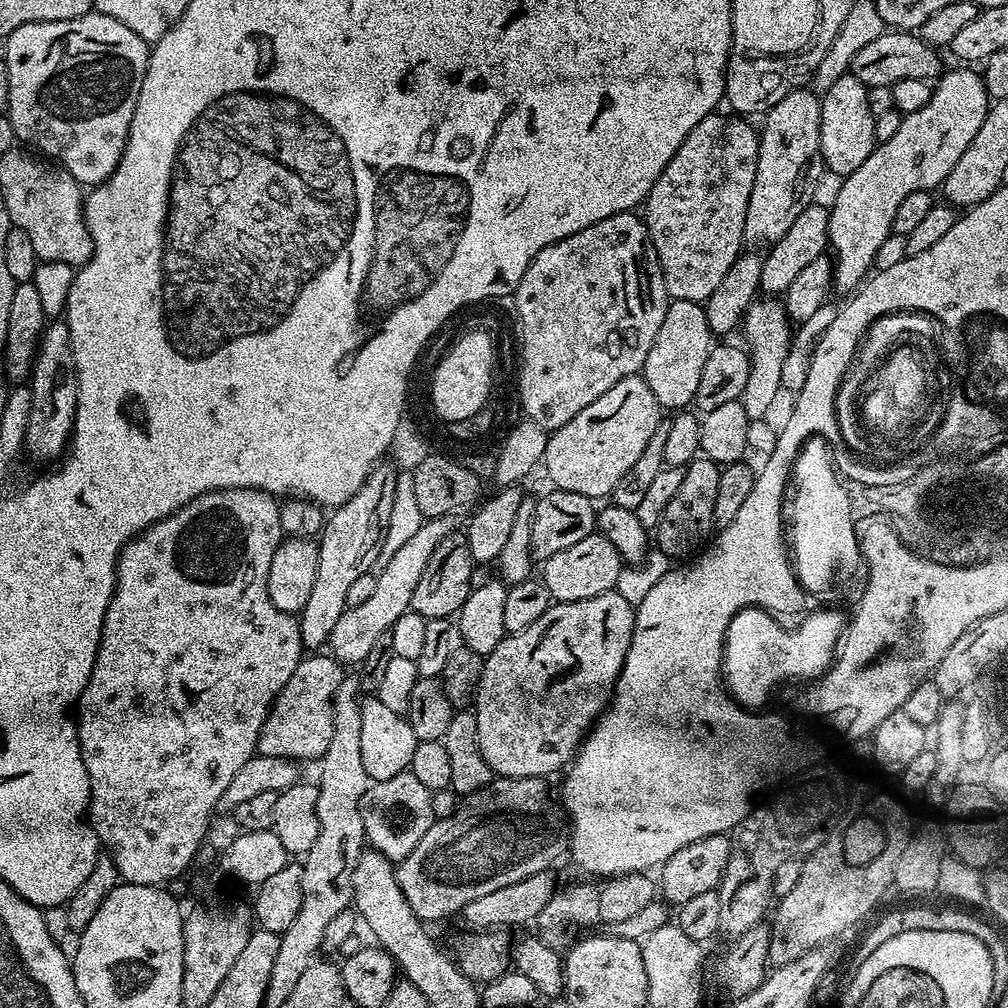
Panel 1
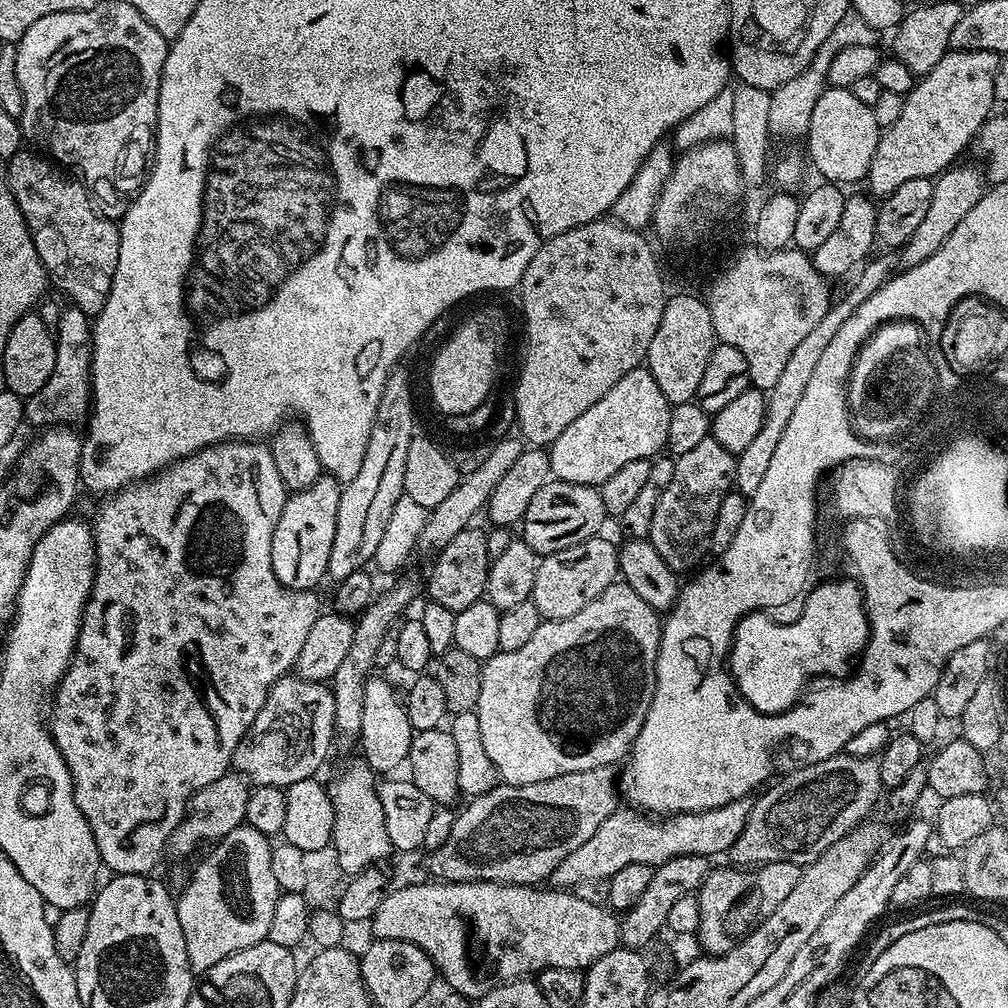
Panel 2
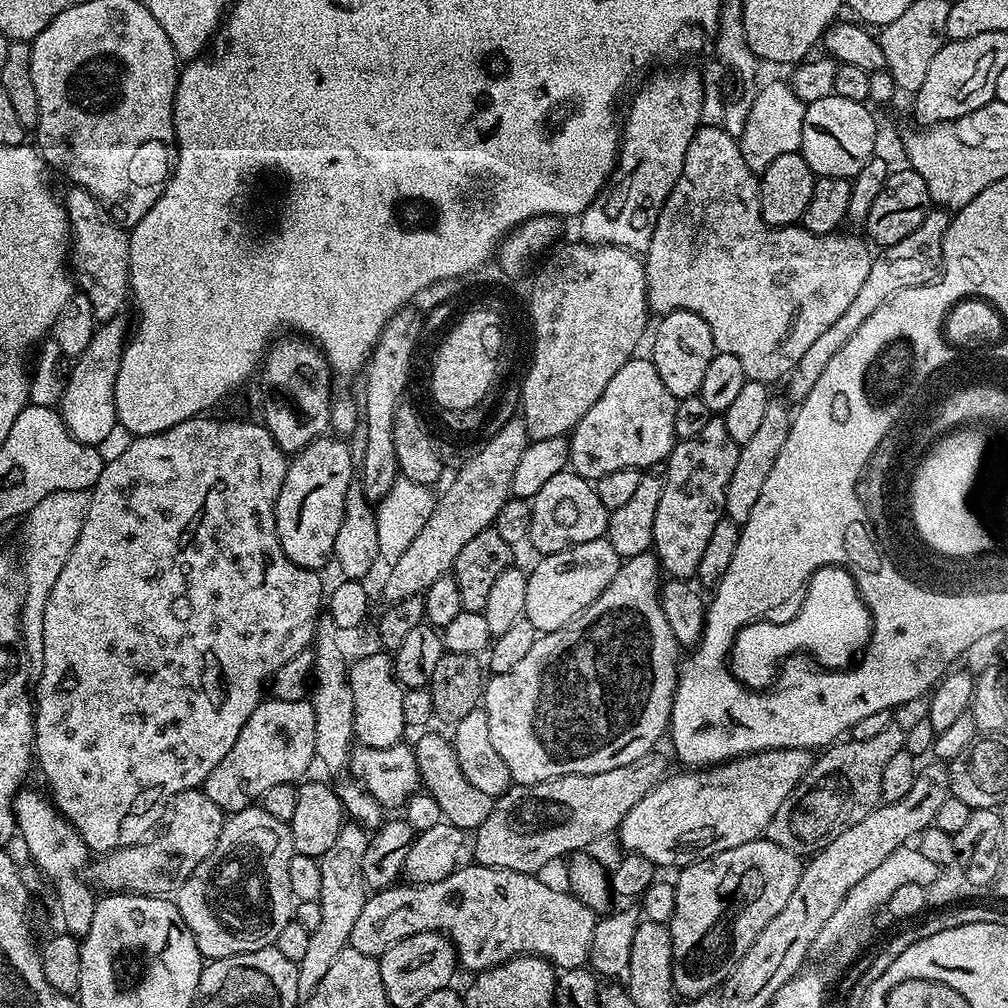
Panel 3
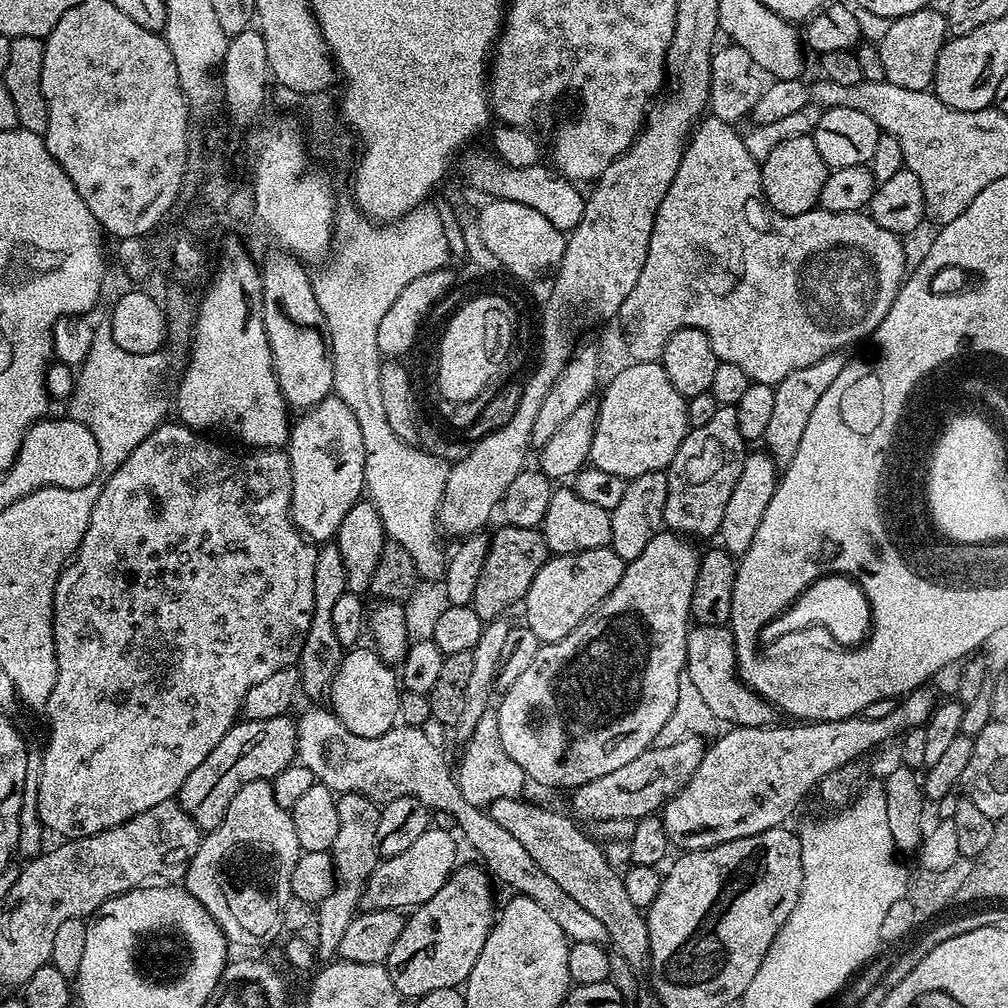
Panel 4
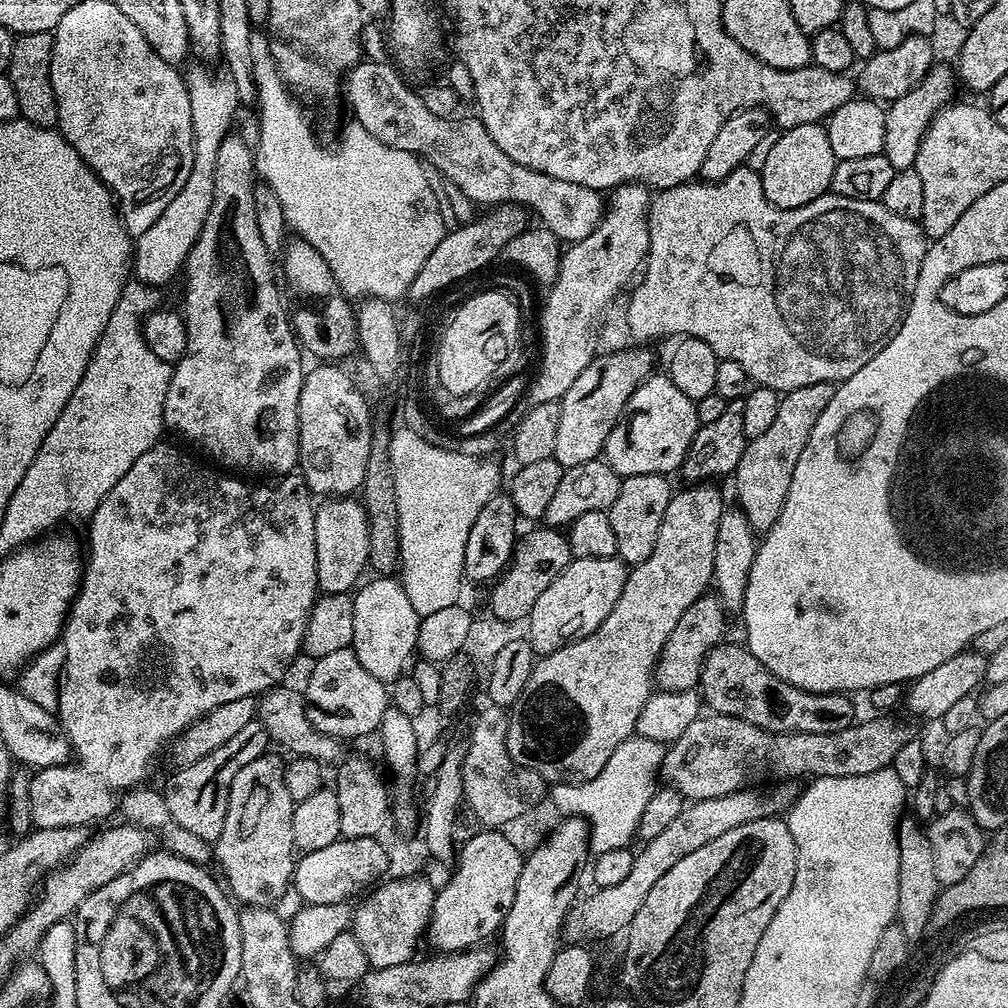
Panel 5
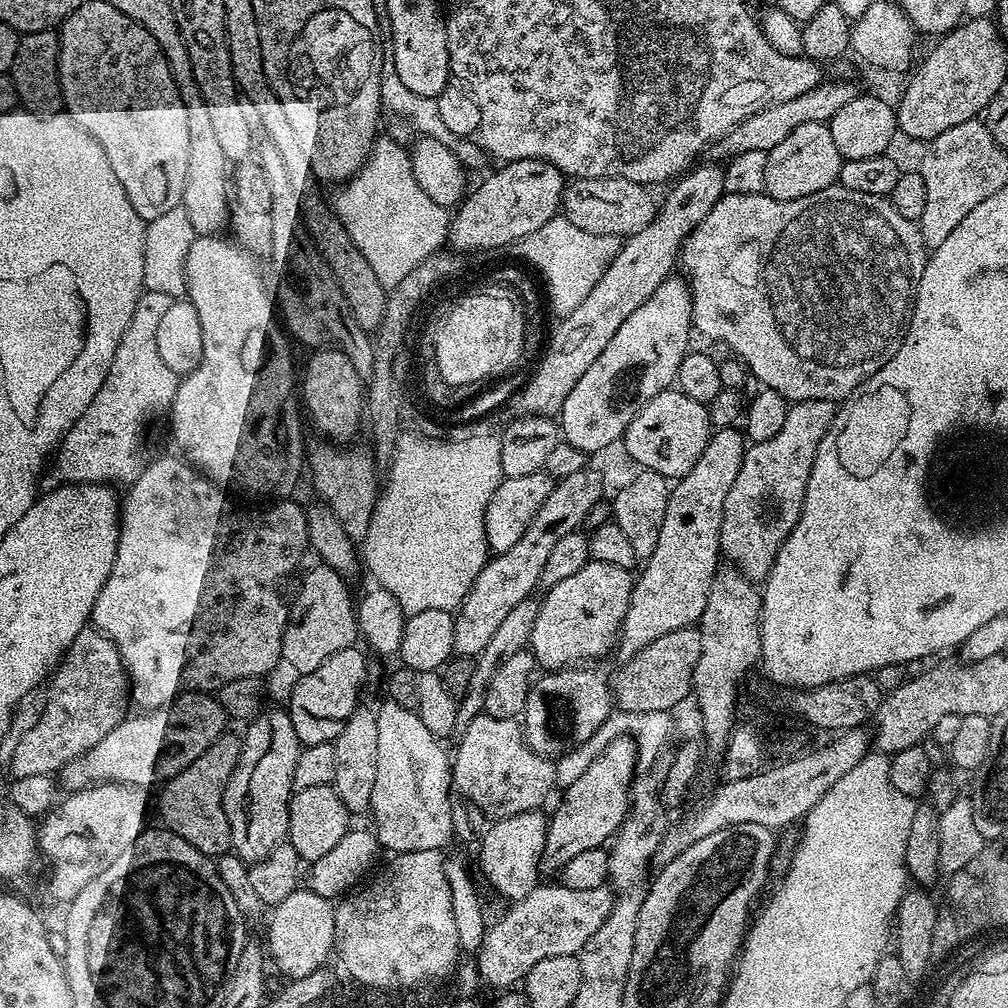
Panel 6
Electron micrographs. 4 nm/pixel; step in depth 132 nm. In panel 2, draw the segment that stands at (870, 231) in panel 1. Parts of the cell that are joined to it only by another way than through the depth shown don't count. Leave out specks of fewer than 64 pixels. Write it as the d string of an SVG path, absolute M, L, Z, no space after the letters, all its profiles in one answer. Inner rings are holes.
M950 50L926 75L919 77L913 83L912 89L904 97L902 114L898 114L898 122L894 126L883 129L880 141L874 150L874 158L868 167L866 177L867 191L873 197L888 196L902 182L910 182L910 178L935 178L961 159L964 147L971 145L980 135L980 127L993 115L992 104L997 103L994 94L994 74L998 74L998 66L1002 59L1001 53L990 50L974 50L973 52L958 52Z

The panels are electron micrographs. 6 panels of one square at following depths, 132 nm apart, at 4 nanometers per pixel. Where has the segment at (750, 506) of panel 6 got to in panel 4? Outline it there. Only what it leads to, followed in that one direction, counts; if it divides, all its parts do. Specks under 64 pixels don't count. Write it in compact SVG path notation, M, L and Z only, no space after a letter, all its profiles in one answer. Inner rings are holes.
M844 354L827 356L814 362L814 366L802 366L802 370L786 374L786 378L774 386L774 411L766 426L762 444L777 465L787 466L794 454L798 454L798 442L802 442L802 433L810 422L810 414L814 414L814 406L818 406L822 394L830 390L830 385L838 379L838 374L842 374L848 362L849 357Z

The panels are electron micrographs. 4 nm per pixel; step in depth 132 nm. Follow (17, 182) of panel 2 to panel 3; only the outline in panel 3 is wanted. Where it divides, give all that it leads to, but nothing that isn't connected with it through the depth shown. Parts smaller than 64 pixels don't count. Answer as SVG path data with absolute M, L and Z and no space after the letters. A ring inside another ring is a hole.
M75 186L70 190L66 198L64 197L64 205L72 230L69 251L70 270L79 291L84 293L92 304L95 321L101 324L119 315L130 298L129 233L123 225L119 225L112 219L109 212L88 191Z

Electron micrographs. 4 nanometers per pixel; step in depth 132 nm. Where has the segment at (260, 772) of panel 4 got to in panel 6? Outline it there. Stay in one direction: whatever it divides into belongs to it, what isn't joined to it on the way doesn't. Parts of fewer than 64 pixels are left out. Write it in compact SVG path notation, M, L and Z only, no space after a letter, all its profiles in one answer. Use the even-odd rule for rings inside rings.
M225 734L218 737L206 750L206 754L202 754L202 758L190 762L186 770L182 770L159 789L163 827L190 842L194 850L209 858L217 858L233 851L230 822L224 809L224 791L230 774L234 774L241 747L239 735Z

